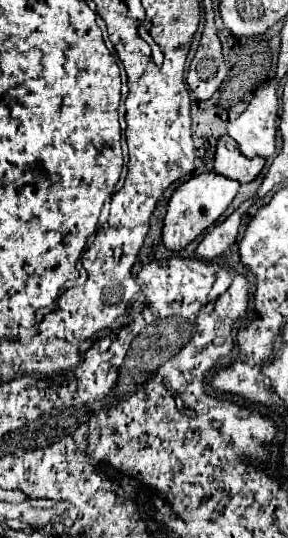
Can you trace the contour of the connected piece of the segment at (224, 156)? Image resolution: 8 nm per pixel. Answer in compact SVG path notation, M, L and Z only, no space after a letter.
M223 135L217 141L217 149L215 149L215 173L225 175L229 179L235 179L239 183L249 183L253 181L261 169L265 165L263 157L245 157L239 149L237 143L229 137Z

